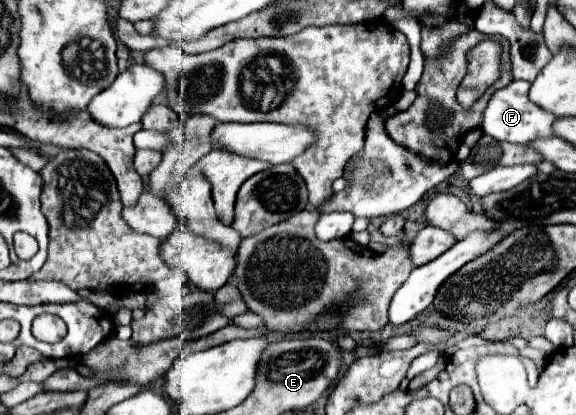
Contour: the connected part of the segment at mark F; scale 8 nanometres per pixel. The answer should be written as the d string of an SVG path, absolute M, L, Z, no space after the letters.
M513 80L509 86L497 90L491 100L487 102L487 108L483 110L483 122L481 122L481 130L487 136L493 136L497 140L505 140L505 142L517 142L517 144L529 144L537 138L549 138L553 136L551 132L551 124L555 120L553 114L541 110L539 106L535 106L529 98L529 82L525 80Z

